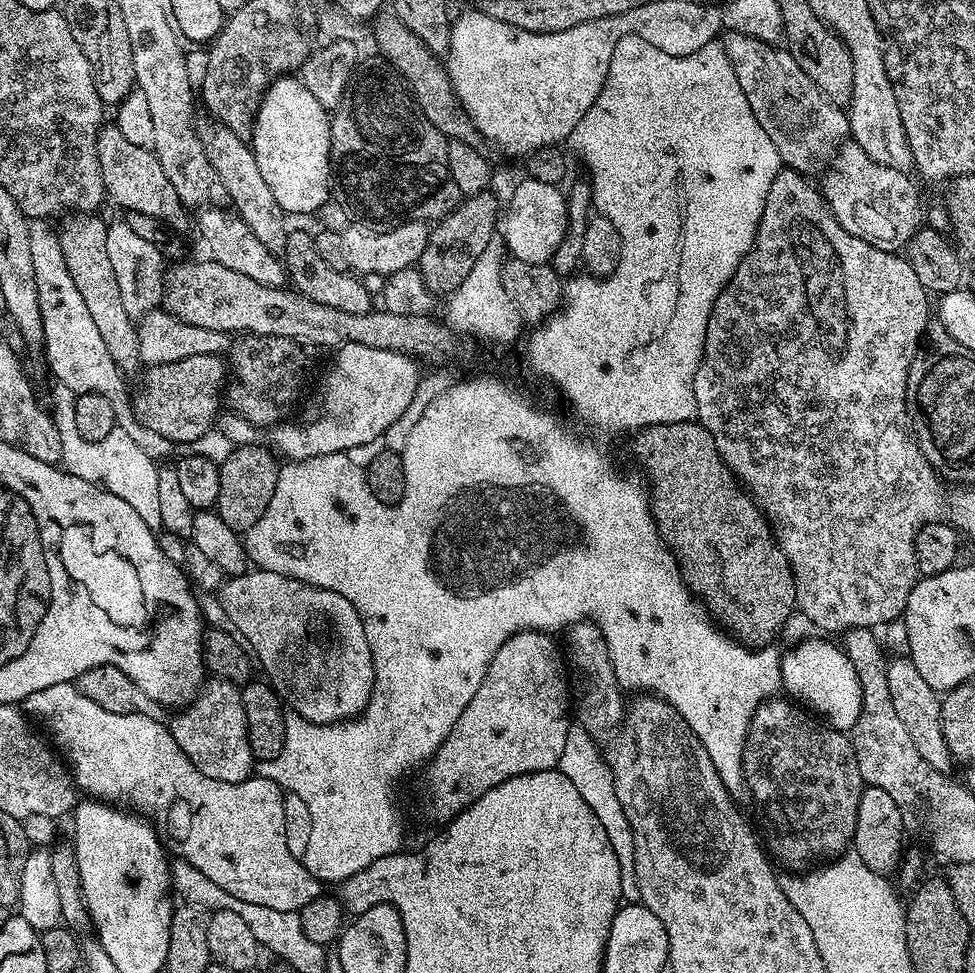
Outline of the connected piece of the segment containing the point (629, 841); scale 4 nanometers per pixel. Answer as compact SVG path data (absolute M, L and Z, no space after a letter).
M583 726L569 727L566 734L566 746L562 749L562 758L558 770L574 787L578 794L586 798L586 806L598 814L598 822L602 822L602 830L606 830L606 838L610 838L610 846L614 846L614 854L618 858L620 867L620 894L625 901L639 901L640 891L636 881L636 867L634 866L634 834L630 830L630 822L618 802L618 794L614 790L614 778L612 771L608 768L605 753L595 744L593 733Z

